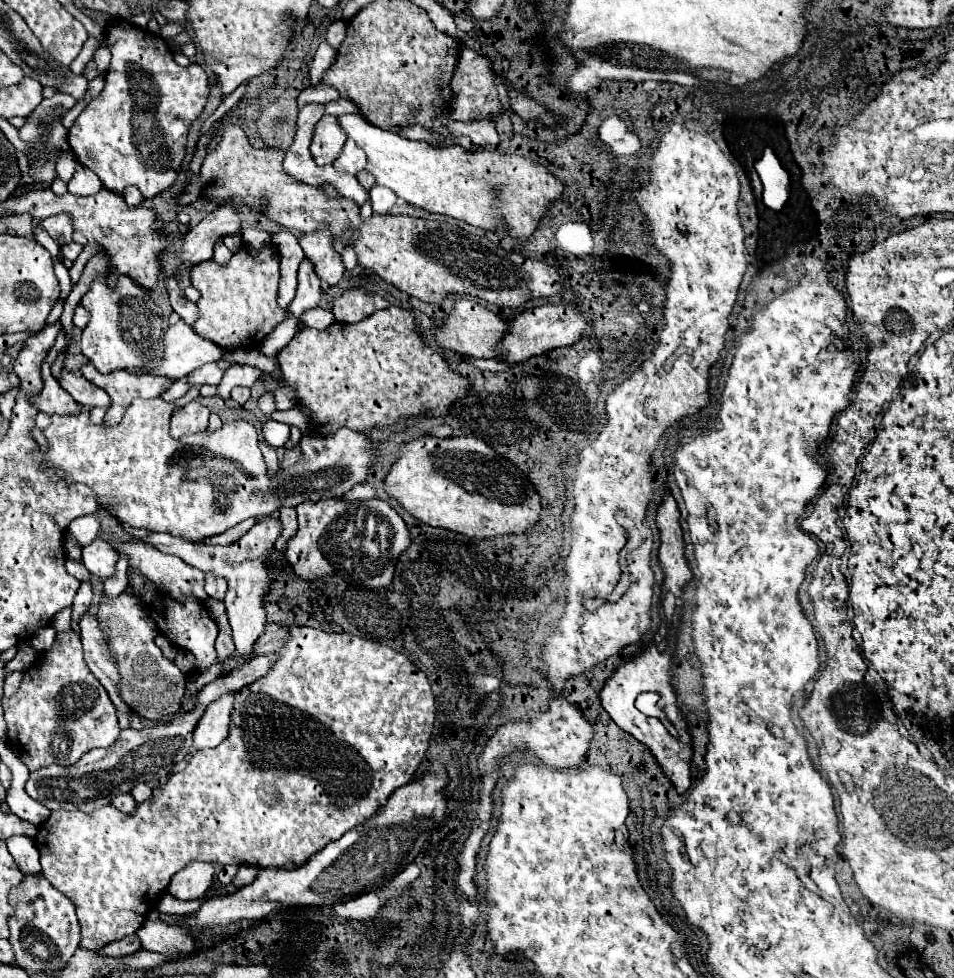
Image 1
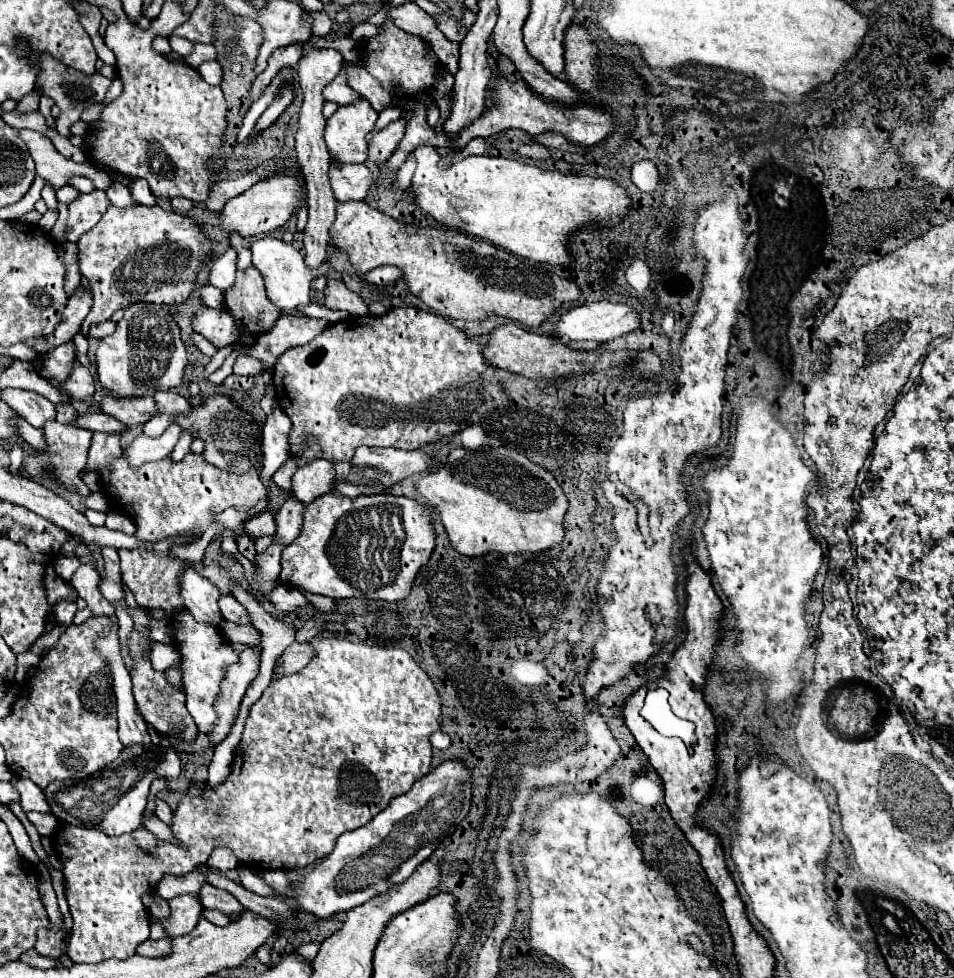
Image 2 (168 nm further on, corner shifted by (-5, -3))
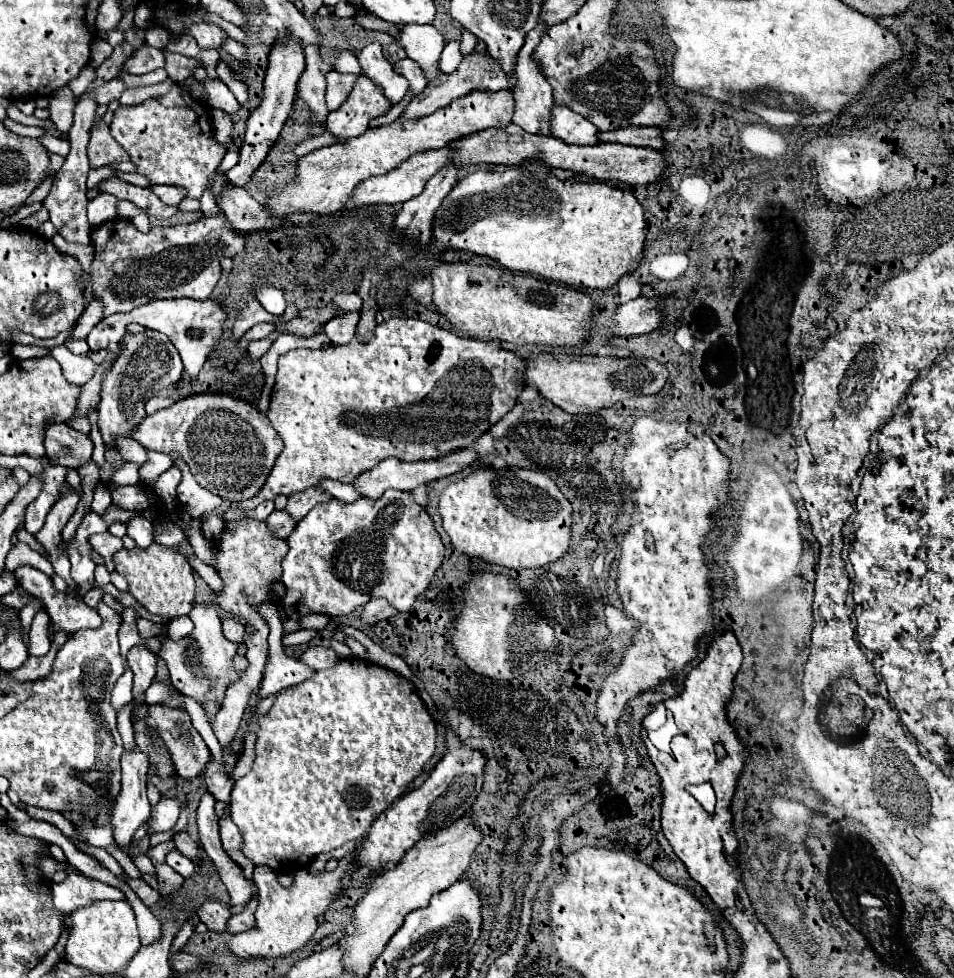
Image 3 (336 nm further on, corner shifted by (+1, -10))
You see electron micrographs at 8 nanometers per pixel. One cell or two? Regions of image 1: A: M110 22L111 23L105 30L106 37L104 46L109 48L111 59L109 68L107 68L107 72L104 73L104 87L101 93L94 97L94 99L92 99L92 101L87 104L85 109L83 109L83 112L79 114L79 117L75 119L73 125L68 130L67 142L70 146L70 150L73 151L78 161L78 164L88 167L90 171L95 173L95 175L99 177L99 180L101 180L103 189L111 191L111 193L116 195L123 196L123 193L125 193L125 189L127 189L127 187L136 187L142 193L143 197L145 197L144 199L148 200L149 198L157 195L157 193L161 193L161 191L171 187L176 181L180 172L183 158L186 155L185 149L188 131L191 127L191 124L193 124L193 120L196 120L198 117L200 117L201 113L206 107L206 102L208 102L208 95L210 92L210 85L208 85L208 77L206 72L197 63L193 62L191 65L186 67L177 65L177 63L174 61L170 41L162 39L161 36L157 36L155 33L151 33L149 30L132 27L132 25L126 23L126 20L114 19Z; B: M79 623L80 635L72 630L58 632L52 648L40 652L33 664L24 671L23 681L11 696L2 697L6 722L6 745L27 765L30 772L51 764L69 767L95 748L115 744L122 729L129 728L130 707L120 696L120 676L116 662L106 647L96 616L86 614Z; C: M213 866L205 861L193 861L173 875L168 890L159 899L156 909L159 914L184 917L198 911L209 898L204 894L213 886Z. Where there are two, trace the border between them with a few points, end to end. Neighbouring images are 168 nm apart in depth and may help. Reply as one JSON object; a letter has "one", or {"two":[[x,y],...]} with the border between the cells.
{"A":"one","B":{"two":[[80,635],[83,660],[90,672],[105,689],[115,707],[116,719],[121,729]]},"C":{"two":[[168,890],[179,899],[195,899],[203,896]]}}

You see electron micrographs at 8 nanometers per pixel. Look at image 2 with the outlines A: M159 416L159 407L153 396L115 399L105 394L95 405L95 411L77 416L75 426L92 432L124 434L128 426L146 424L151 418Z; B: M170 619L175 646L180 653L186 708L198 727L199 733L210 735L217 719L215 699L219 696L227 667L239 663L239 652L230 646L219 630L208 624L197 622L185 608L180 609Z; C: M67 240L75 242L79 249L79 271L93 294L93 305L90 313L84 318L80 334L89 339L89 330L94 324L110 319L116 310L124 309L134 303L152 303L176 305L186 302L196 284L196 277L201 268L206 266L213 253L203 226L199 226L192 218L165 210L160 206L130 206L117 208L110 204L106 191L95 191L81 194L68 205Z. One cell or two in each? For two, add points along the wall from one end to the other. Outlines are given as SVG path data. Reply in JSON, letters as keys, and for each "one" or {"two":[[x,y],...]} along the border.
{"A":{"two":[[95,410],[109,413],[127,426]]},"B":"one","C":{"two":[[111,205],[94,224],[77,242]]}}

